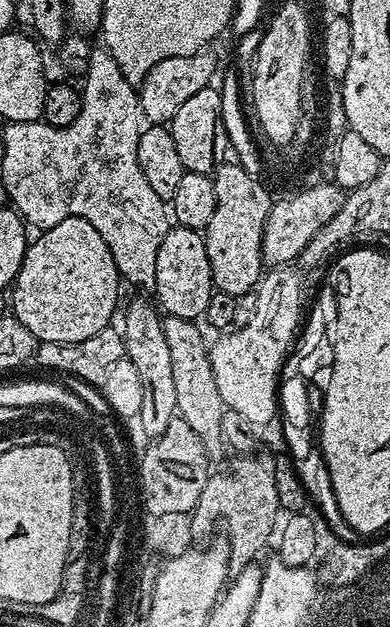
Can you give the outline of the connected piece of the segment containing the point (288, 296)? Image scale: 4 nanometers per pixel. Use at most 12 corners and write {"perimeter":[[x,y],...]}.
{"perimeter":[[272,267],[257,311],[209,346],[219,396],[256,428],[278,417],[303,322],[301,278]]}

